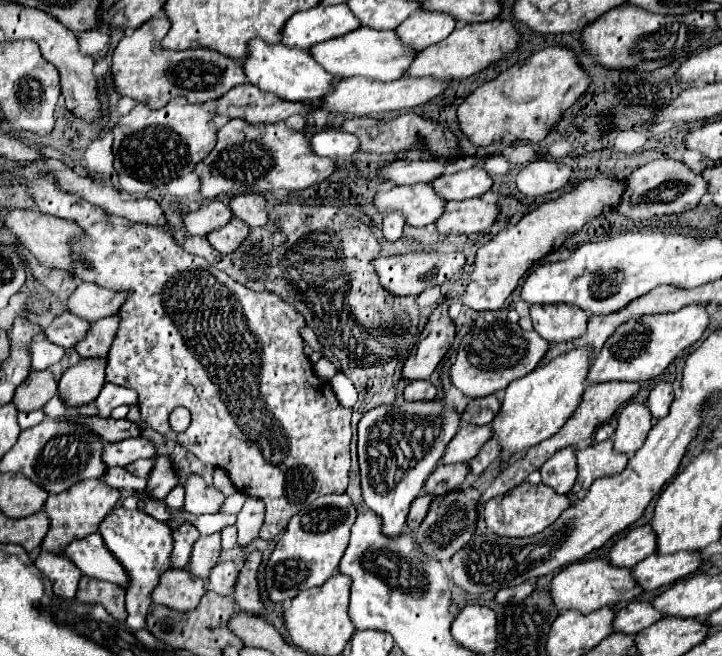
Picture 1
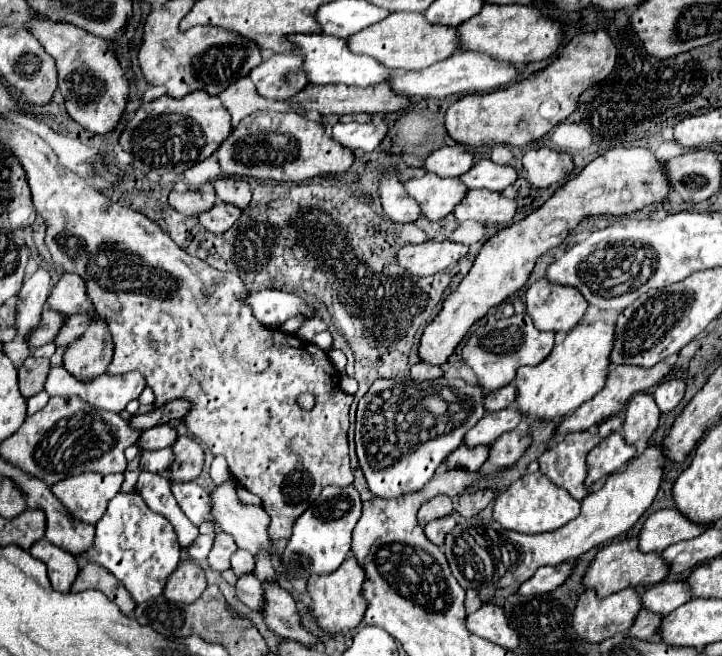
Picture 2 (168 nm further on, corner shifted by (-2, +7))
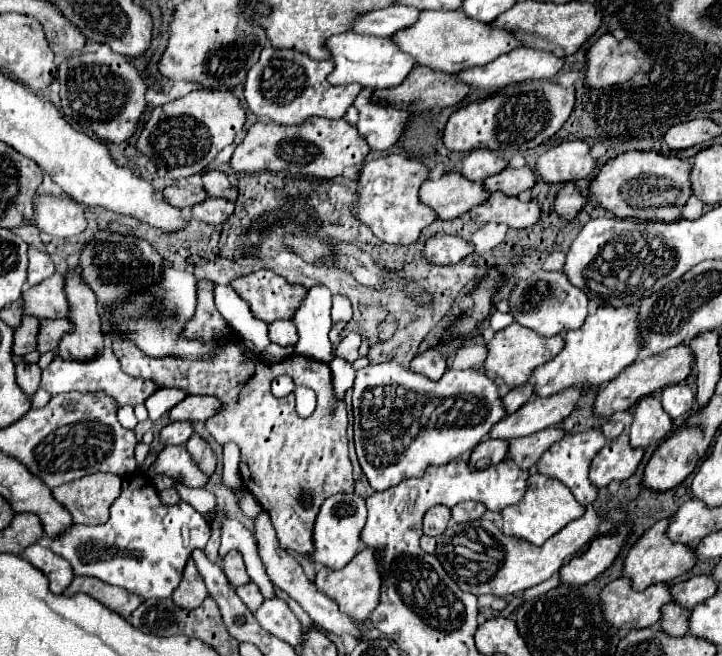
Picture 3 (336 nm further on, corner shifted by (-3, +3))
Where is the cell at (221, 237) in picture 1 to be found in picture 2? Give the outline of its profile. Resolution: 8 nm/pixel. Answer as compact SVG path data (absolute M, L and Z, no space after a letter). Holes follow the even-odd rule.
M217 201L209 211L199 213L199 223L207 231L211 231L215 235L221 235L223 231L227 231L239 219L239 215L241 215L241 211L235 205Z

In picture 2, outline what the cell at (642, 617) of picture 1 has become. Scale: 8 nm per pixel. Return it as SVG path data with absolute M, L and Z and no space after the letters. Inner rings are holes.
M663 581L663 583L657 583L649 589L645 589L643 607L653 613L669 615L671 611L675 611L677 607L687 603L691 597L693 597L693 593L691 593L691 587L687 585L687 581Z

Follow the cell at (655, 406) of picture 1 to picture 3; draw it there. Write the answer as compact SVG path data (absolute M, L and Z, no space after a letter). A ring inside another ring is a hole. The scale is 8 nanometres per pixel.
M678 383L678 385L668 385L660 391L660 403L664 407L664 411L672 417L678 419L682 415L686 415L692 405L694 405L694 393L688 385Z

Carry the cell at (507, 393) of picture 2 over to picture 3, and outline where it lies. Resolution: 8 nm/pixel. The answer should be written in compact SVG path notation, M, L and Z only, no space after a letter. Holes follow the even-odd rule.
M530 383L520 385L520 387L512 389L512 391L508 391L508 393L502 397L504 409L506 409L508 413L514 413L518 407L522 407L522 405L532 397L532 393L534 393L534 389L532 389Z

